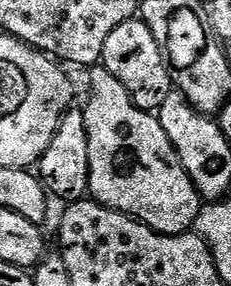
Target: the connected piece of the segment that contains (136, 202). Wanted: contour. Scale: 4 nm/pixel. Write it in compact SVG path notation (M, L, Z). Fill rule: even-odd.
M95 66L89 75L90 100L82 111L84 125L88 129L89 198L108 209L116 209L120 213L131 215L133 219L139 219L162 235L187 234L198 219L204 200L196 185L192 185L192 177L184 173L184 165L180 165L172 141L168 141L168 133L164 133L157 114L141 111L132 101L128 89L124 89L124 85L120 85L120 81L116 81L116 77L112 77L106 67Z

